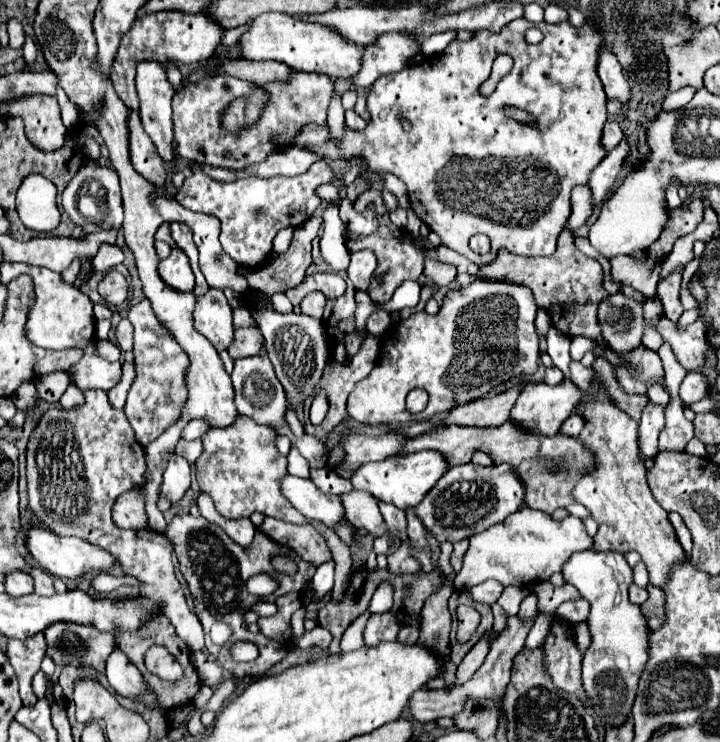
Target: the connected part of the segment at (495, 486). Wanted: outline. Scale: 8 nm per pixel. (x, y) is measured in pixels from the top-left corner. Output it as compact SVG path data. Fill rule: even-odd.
M472 462L462 466L452 466L444 478L424 496L416 508L418 518L432 532L438 542L450 540L458 542L472 534L484 532L490 526L504 522L510 514L520 510L524 504L524 484L516 478L516 472L508 464L492 464L488 468L476 466Z

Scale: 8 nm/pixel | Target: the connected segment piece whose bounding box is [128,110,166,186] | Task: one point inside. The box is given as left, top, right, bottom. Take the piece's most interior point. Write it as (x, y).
(145, 160)

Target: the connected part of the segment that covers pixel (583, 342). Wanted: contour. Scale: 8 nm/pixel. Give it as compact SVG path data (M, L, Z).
M572 336L572 348L570 348L570 356L574 360L580 360L586 352L590 350L596 350L598 348L598 342L592 340L592 338L586 338L586 336Z

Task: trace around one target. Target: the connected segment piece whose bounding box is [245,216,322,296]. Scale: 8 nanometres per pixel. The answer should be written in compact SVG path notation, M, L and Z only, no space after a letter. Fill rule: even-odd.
M312 216L304 226L294 228L294 238L284 254L245 275L250 288L272 296L298 286L302 282L302 274L312 264L312 240L318 236L320 226L322 218Z

